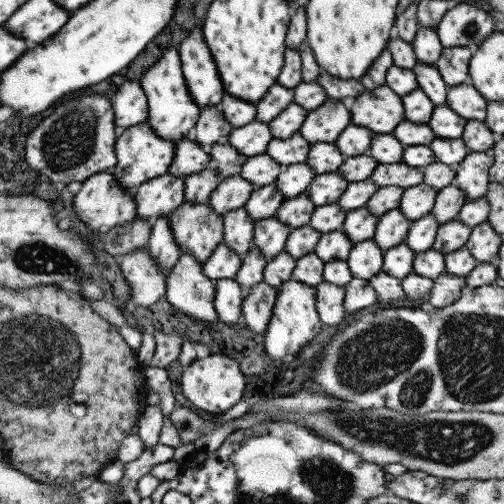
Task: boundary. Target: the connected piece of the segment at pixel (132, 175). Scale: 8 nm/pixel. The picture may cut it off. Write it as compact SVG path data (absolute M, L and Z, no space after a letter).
M141 122L141 124L135 124L123 131L118 131L113 148L116 164L110 174L115 183L123 190L133 192L143 182L168 173L169 166L173 161L175 142L157 139L154 134L155 130L151 130L151 126L147 122Z

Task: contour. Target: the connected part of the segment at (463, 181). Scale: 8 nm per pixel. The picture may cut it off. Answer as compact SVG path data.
M471 151L454 167L453 183L459 190L463 190L466 201L478 200L487 192L491 164L490 153Z

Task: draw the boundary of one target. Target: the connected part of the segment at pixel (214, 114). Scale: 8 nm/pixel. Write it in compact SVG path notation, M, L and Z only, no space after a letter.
M205 106L199 110L198 119L191 130L191 140L197 142L199 147L211 147L224 140L231 128L219 106Z

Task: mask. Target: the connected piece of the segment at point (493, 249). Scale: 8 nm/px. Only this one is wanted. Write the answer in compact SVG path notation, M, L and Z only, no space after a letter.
M485 220L471 228L464 246L477 263L481 262L483 264L483 262L494 262L501 243L502 239L499 234Z

